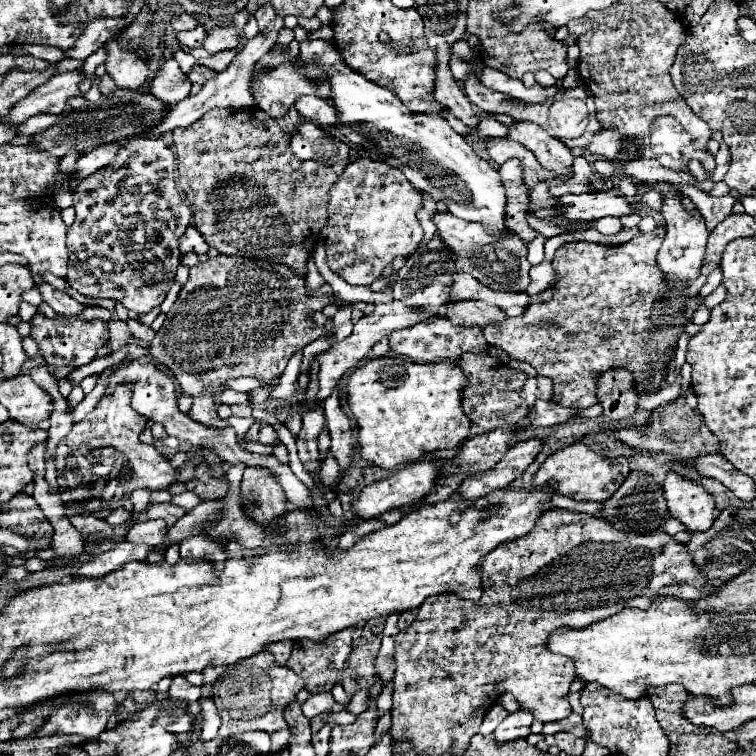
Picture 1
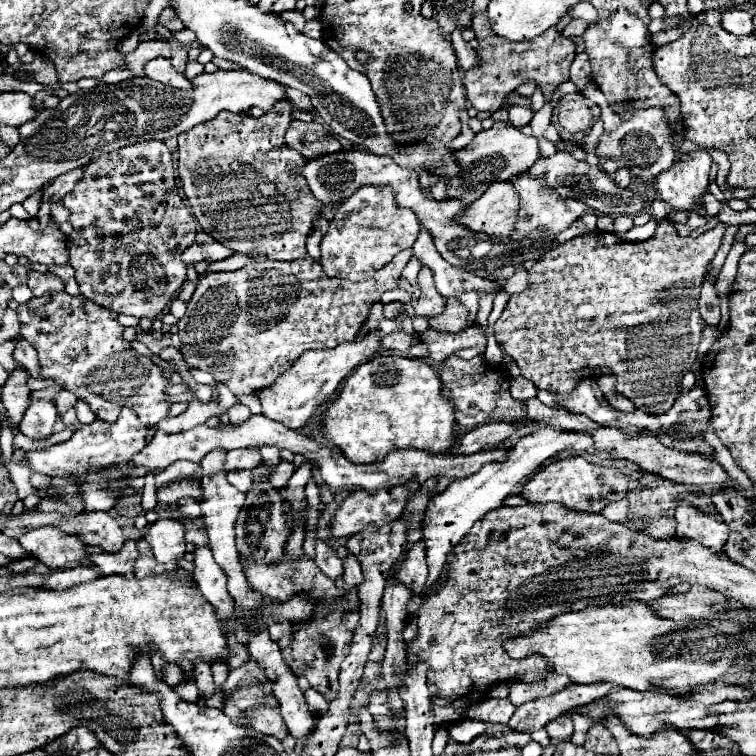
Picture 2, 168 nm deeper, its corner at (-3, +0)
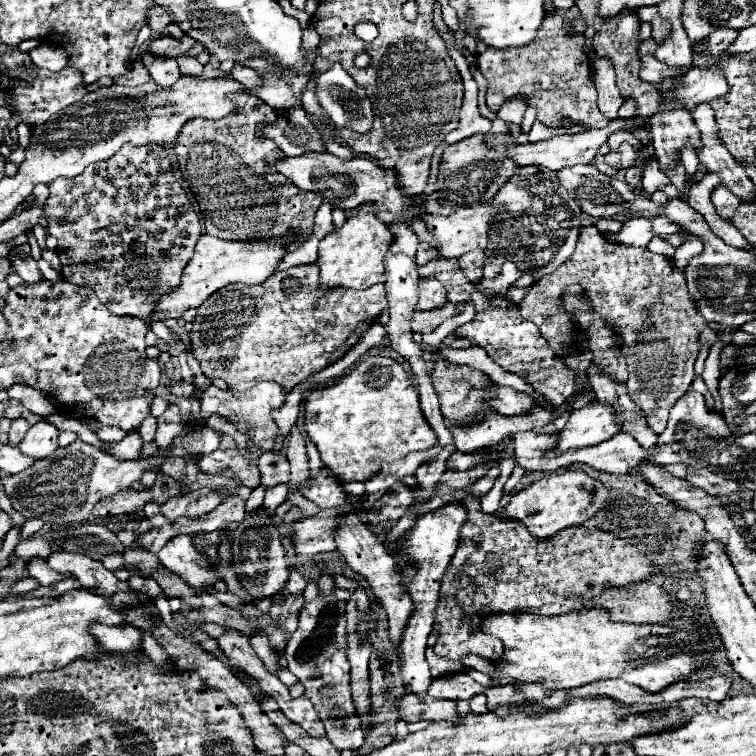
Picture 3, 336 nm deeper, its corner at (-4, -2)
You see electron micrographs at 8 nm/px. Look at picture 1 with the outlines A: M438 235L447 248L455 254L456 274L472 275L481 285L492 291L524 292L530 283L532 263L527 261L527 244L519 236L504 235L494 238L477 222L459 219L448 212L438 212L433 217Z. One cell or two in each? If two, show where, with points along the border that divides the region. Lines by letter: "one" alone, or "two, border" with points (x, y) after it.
A: one

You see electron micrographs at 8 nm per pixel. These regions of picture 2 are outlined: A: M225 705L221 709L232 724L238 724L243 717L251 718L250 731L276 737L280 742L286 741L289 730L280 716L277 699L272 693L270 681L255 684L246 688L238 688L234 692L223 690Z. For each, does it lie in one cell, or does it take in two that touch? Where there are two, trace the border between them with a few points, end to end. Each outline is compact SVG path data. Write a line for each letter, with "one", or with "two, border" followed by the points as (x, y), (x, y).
A: one

